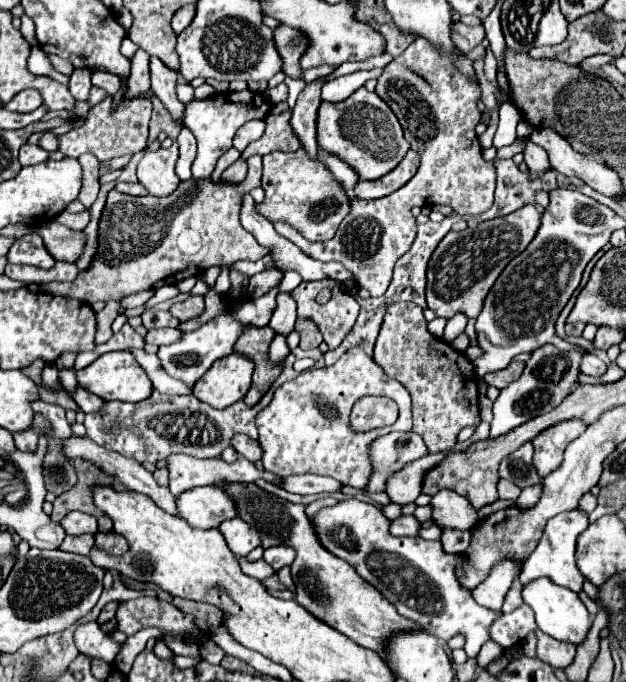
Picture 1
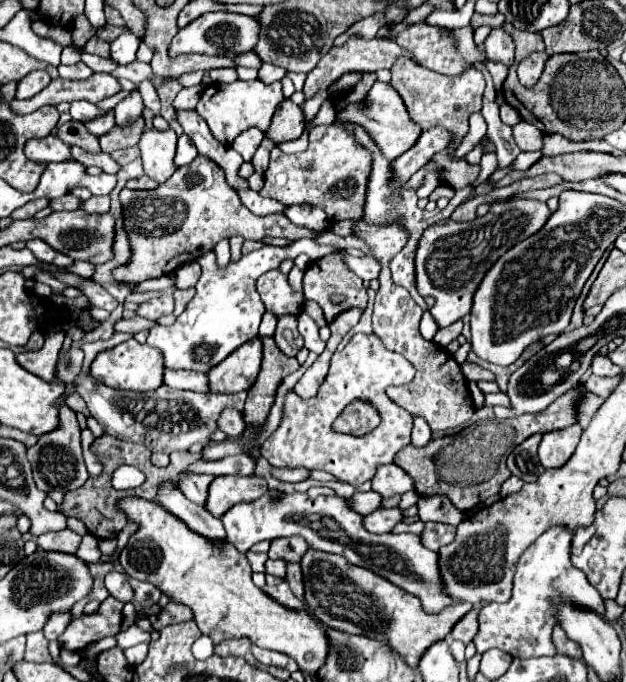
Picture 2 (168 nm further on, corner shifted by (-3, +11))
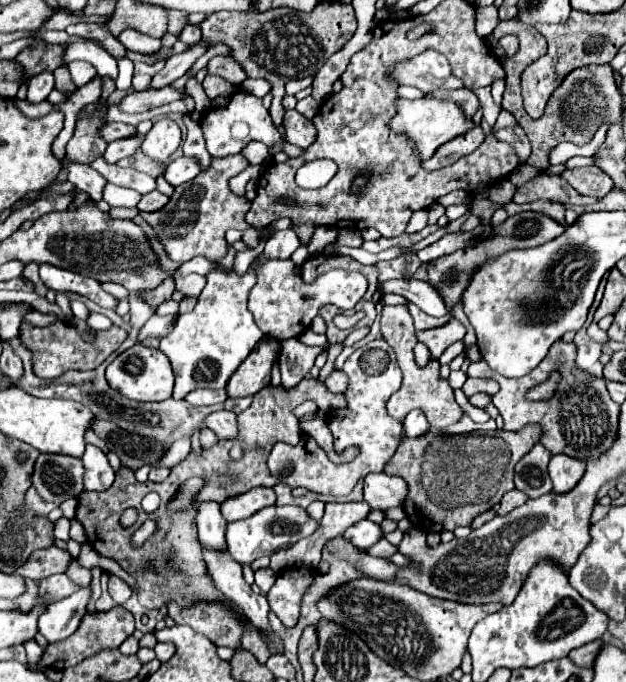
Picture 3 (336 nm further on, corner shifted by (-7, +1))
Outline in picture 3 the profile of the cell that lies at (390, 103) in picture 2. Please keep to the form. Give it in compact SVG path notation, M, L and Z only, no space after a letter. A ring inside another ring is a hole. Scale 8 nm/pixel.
M397 99L395 103L397 113L391 117L391 121L387 123L389 129L401 137L407 137L417 151L417 157L421 161L427 161L439 145L447 143L449 139L465 133L467 129L475 127L473 121L465 119L465 115L461 115L459 107L455 107L451 101L435 101L435 99Z

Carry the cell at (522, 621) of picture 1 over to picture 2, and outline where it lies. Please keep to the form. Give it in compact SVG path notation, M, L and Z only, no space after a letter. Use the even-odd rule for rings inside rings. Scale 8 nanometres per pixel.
M551 527L519 557L511 599L507 603L489 603L477 615L479 631L473 639L477 653L483 655L489 649L501 649L523 659L555 655L551 631L559 625L557 605L571 603L601 617L605 615L603 597L589 585L583 571L575 569L569 561L571 537L573 533L569 529Z

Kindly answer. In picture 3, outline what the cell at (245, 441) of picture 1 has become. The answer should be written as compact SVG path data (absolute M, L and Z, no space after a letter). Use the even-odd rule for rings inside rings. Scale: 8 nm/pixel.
M215 411L205 419L205 425L219 437L219 439L235 439L237 429L237 415L233 411Z

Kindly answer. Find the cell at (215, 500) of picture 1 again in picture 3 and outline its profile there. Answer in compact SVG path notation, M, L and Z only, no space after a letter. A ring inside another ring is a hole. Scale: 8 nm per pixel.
M255 487L247 493L235 495L221 503L221 515L225 521L239 521L247 519L263 507L275 505L275 491L271 487Z

